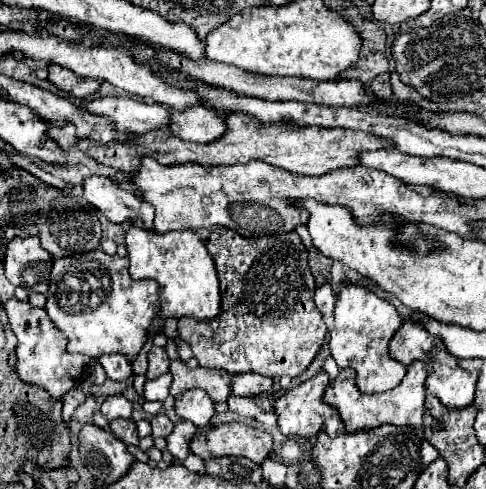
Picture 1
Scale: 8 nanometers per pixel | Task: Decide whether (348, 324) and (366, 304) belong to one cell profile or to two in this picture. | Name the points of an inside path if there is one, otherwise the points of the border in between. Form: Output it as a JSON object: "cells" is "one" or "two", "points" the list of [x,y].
{"cells":"one","points":[[360,314]]}

